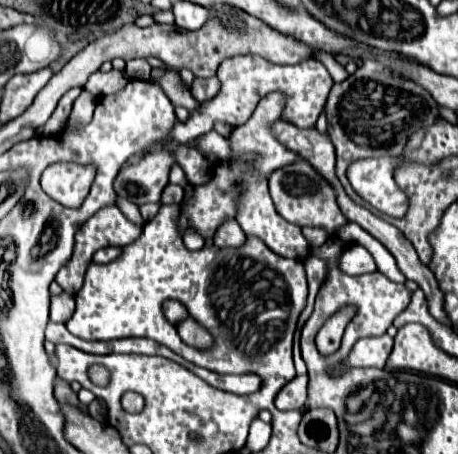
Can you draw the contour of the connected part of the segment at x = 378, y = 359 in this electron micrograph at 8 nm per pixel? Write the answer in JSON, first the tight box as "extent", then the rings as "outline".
{"extent":[344,333,392,367],"outline":[[[388,333],[378,337],[358,339],[344,359],[344,367],[384,367],[392,351],[392,337]]]}

